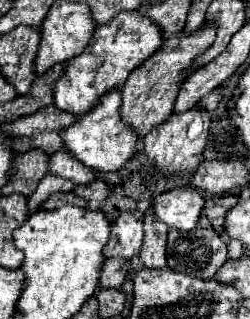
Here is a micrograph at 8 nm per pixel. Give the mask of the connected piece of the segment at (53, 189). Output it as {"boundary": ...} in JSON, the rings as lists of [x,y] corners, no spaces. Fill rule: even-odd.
{"boundary":[[[47,173],[47,175],[39,181],[35,193],[33,193],[31,197],[27,197],[29,215],[35,213],[35,211],[39,211],[39,209],[41,209],[41,203],[45,203],[47,197],[51,197],[51,195],[55,195],[55,193],[67,193],[67,191],[71,191],[73,187],[75,187],[75,183],[71,183],[71,181],[67,181],[67,179],[61,179],[61,177],[57,177],[57,175]]]}

